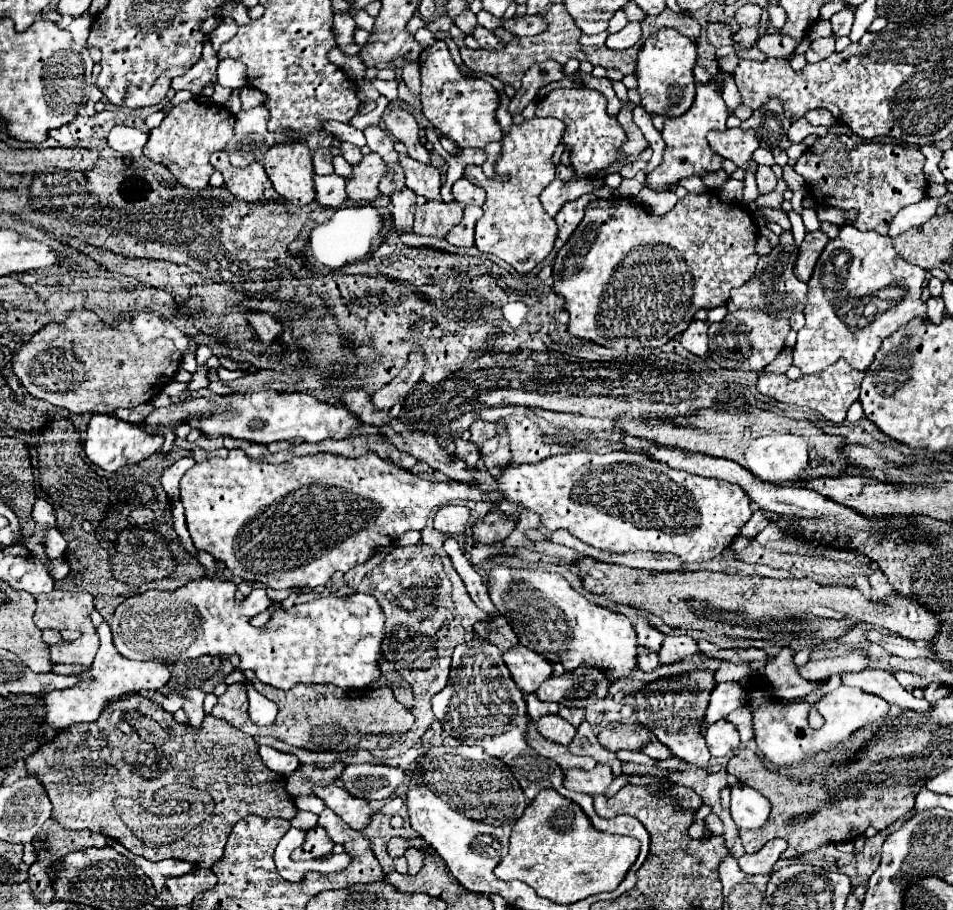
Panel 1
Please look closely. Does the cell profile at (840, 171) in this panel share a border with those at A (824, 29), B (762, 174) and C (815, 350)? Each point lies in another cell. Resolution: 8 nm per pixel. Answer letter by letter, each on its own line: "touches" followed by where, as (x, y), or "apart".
A: apart
B: apart
C: touches (868, 230)

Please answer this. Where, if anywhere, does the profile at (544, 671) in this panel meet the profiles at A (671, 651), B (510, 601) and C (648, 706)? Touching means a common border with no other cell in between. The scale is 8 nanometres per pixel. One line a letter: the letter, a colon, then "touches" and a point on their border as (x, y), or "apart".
A: apart
B: touches (536, 651)
C: apart

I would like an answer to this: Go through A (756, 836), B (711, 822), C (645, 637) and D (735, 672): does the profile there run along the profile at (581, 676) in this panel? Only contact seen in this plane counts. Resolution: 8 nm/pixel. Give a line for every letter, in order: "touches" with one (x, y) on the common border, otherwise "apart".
A: apart
B: apart
C: apart
D: apart

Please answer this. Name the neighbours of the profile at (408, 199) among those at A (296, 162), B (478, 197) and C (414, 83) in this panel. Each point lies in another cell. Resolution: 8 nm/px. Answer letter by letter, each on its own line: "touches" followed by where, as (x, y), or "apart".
A: apart
B: apart
C: apart

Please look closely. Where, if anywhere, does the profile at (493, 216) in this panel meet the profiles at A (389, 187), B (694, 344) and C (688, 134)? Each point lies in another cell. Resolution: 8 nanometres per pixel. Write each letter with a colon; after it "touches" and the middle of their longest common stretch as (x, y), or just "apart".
A: apart
B: apart
C: apart

